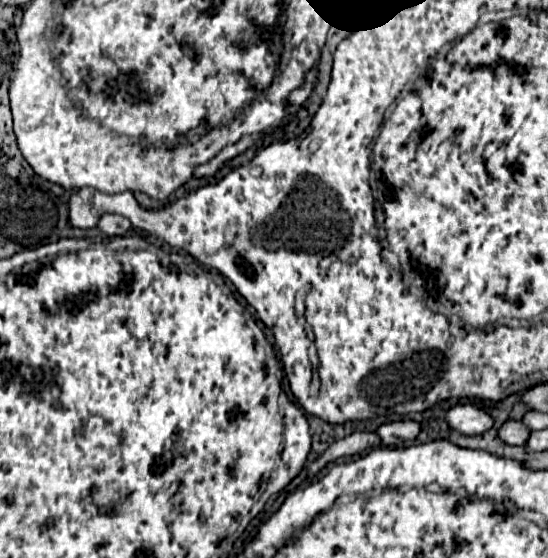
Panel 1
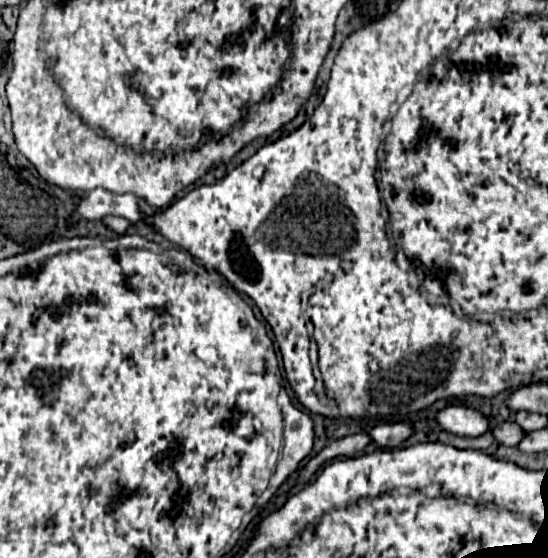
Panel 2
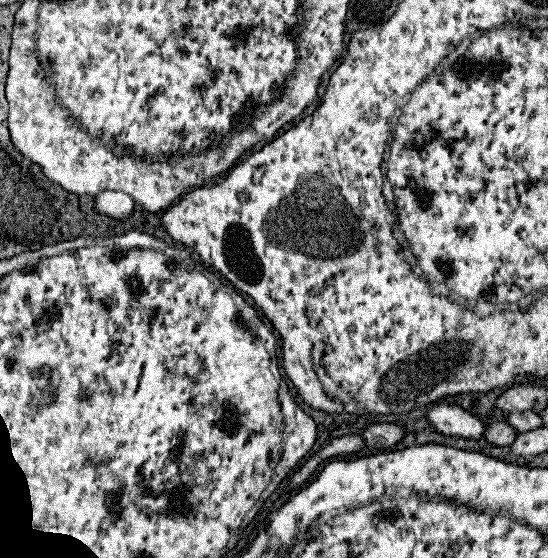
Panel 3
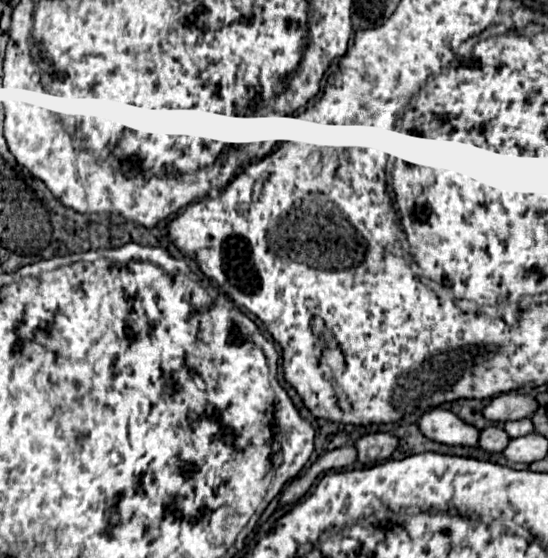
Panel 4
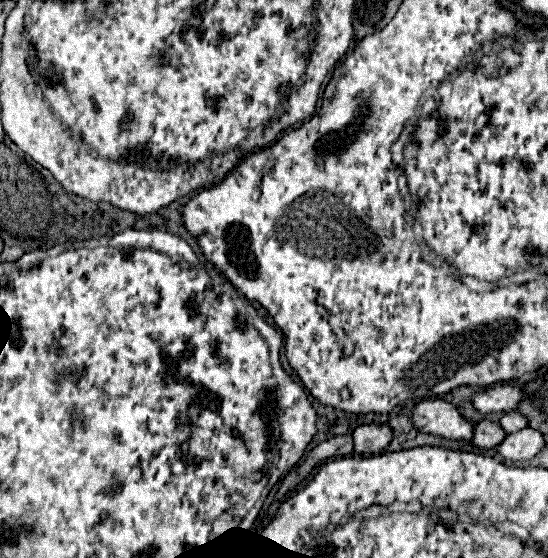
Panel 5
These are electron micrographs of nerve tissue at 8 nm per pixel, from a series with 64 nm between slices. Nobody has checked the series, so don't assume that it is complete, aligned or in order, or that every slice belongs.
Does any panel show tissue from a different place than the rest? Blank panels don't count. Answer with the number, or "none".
none

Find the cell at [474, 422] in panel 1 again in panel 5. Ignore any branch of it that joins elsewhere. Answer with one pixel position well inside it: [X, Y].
[442, 419]

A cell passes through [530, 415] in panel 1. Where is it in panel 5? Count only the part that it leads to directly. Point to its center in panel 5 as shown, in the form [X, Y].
[513, 422]

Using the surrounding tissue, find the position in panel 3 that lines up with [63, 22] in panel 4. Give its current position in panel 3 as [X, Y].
[63, 25]

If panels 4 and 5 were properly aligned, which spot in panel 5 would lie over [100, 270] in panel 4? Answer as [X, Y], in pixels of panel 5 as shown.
[102, 257]

